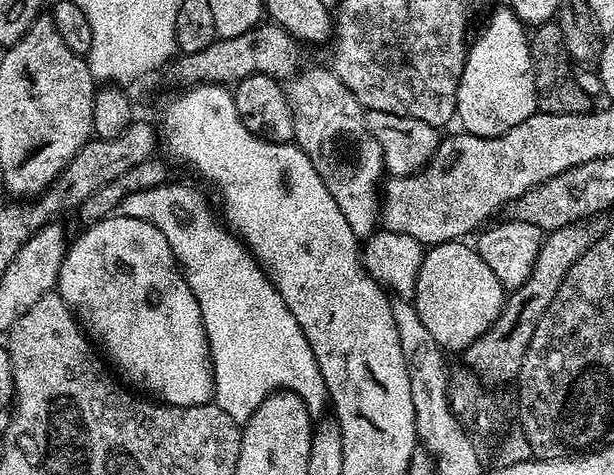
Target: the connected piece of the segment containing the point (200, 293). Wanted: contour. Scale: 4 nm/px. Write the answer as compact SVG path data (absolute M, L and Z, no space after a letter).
M188 186L186 191L173 191L173 195L142 195L140 191L132 192L123 200L119 211L127 217L155 225L159 233L167 237L167 245L171 245L177 265L184 273L191 293L195 293L195 301L199 301L199 313L203 317L205 336L209 342L209 361L213 365L212 402L238 425L244 425L265 399L284 389L295 392L307 405L310 415L320 416L320 411L327 407L325 382L323 373L319 373L315 353L307 337L303 337L303 329L299 329L299 321L295 321L291 309L287 309L283 297L275 285L271 285L249 248L218 216L217 220L209 212L204 197L197 189Z

